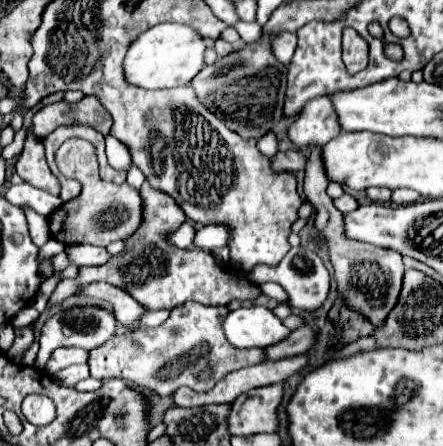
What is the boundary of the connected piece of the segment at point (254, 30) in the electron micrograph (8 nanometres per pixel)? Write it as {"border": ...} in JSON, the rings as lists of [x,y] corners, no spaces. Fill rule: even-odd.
{"border":[[[238,21],[238,23],[234,25],[234,29],[240,33],[242,41],[246,41],[246,43],[258,41],[260,31],[262,31],[262,27],[260,27],[256,21],[254,21],[254,23],[244,23],[244,21]]]}

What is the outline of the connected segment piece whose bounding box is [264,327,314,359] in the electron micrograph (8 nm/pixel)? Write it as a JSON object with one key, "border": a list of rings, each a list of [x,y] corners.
{"border":[[[300,327],[300,329],[292,331],[284,341],[264,349],[264,355],[266,355],[266,359],[284,359],[284,357],[292,357],[298,353],[306,353],[312,343],[314,343],[312,329]]]}

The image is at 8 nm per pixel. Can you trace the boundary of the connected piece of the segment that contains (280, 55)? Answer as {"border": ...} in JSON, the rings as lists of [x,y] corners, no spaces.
{"border":[[[280,33],[272,41],[274,56],[284,65],[289,65],[294,49],[296,49],[296,33]]]}

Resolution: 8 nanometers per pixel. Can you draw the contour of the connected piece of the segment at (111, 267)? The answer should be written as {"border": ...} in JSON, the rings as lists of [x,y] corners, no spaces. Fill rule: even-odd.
{"border":[[[148,181],[140,187],[140,197],[144,197],[144,217],[142,217],[142,239],[138,235],[126,239],[126,249],[112,257],[108,265],[102,267],[88,267],[80,269],[76,279],[60,281],[50,296],[48,304],[59,304],[66,297],[76,292],[76,285],[80,283],[94,283],[94,281],[108,281],[112,285],[122,287],[126,293],[132,293],[140,305],[148,311],[160,309],[174,309],[186,301],[198,301],[202,305],[228,305],[230,301],[254,301],[262,295],[260,287],[238,279],[236,271],[228,265],[222,267],[216,263],[210,251],[202,249],[178,249],[168,241],[170,233],[174,233],[184,221],[186,215],[180,211],[176,201],[148,185]]]}

